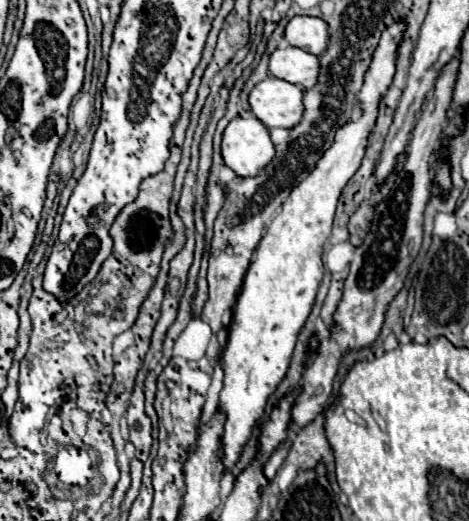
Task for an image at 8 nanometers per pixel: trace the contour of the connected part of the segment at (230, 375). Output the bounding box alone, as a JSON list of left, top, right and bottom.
[218,25,404,471]

